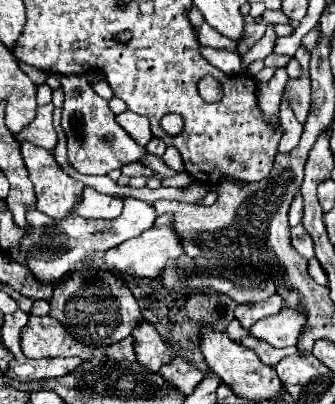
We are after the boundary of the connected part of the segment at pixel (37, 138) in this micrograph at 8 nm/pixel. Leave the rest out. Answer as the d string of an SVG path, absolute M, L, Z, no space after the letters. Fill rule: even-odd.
M52 104L38 106L36 118L16 134L16 140L18 142L28 140L40 148L52 150L56 146L56 132L52 128L52 108L54 108Z

